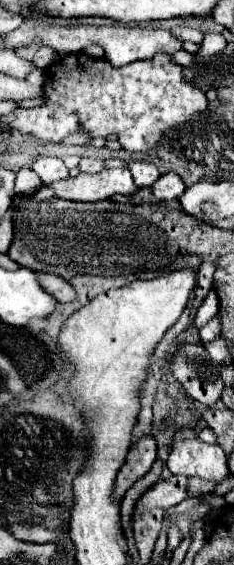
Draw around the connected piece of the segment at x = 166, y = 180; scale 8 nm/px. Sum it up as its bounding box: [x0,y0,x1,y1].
[151,173,185,201]

